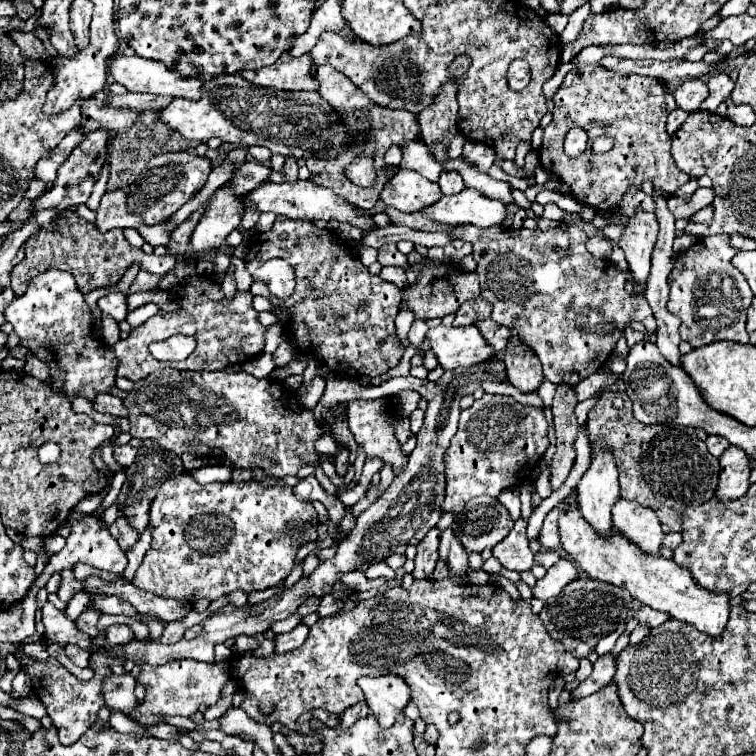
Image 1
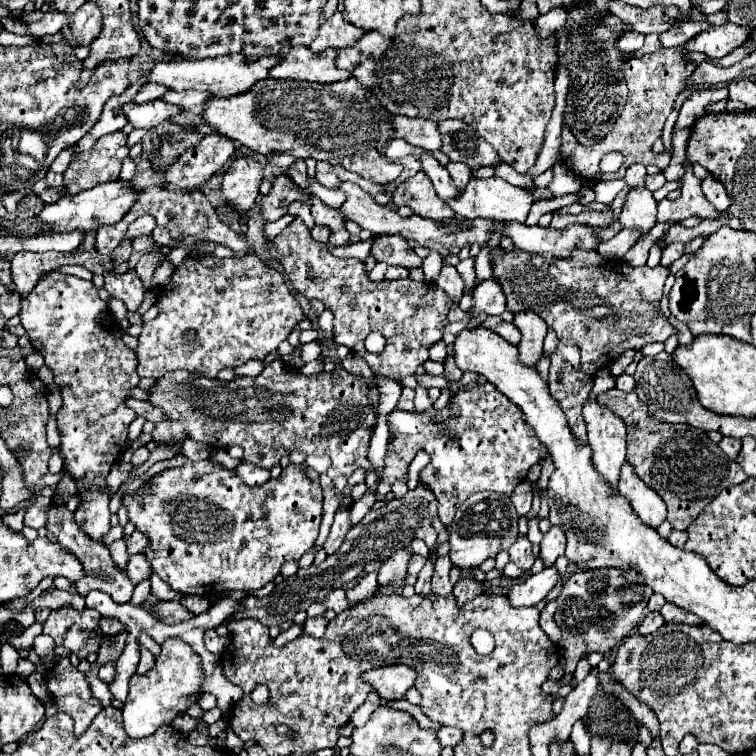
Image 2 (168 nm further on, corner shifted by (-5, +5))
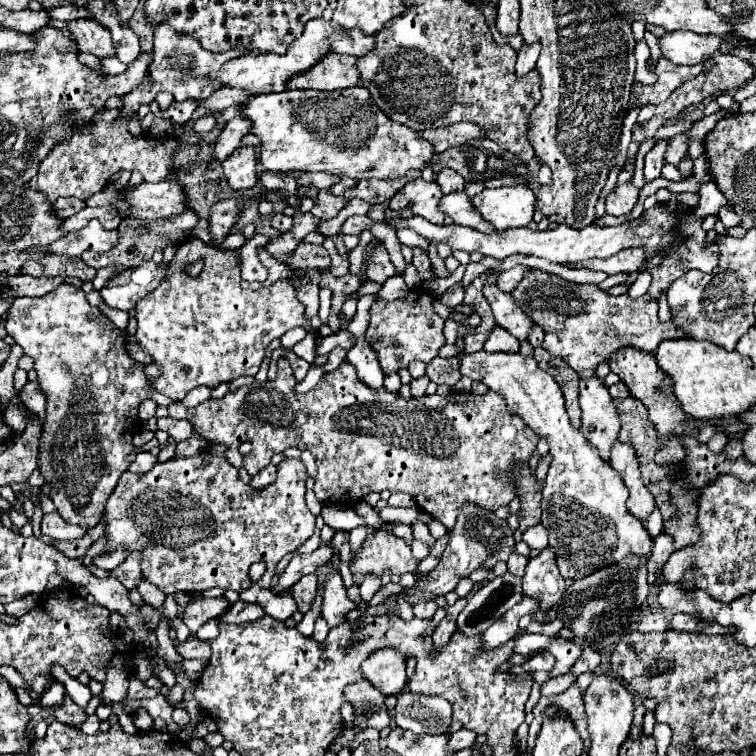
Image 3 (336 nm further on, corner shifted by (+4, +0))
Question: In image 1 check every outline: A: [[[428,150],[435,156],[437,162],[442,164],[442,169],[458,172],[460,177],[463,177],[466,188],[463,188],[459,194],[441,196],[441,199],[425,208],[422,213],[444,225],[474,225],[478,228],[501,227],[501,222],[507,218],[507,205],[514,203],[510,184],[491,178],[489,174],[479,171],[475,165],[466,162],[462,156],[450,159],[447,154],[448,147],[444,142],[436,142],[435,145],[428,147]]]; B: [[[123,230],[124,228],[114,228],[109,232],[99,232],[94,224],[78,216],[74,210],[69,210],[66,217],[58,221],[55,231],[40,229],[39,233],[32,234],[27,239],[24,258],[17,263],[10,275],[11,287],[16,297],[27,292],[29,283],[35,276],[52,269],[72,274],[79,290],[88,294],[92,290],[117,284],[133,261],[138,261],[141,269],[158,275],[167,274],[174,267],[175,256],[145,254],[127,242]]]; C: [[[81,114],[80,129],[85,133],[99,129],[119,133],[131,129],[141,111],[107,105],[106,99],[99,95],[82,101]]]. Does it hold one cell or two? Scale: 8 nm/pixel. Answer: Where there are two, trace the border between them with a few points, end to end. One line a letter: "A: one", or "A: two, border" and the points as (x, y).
A: two, border (466, 188), (477, 189), (484, 196), (495, 197), (506, 205)
B: one
C: one

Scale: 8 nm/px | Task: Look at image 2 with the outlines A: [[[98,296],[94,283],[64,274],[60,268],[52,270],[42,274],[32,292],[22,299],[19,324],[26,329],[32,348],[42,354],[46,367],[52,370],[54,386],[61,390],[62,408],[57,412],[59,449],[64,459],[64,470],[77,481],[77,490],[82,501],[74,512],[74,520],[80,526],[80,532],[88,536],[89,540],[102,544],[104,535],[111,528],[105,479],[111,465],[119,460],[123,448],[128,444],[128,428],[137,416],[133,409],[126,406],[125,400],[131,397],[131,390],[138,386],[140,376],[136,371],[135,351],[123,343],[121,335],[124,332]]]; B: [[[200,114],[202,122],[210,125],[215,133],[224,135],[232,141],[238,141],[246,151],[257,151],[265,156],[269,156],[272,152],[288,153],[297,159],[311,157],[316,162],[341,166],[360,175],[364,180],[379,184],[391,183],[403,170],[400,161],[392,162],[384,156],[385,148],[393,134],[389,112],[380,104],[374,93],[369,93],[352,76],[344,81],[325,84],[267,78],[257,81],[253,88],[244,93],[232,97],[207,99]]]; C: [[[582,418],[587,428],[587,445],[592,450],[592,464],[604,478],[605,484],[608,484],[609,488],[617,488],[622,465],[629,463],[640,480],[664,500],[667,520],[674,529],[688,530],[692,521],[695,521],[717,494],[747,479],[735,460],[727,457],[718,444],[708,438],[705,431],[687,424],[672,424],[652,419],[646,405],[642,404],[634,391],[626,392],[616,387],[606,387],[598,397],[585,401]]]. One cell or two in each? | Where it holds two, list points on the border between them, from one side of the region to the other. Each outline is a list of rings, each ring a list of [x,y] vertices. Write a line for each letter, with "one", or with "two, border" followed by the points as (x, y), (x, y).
A: one
B: one
C: two, border (595, 399), (602, 406), (609, 408), (625, 426), (626, 461)

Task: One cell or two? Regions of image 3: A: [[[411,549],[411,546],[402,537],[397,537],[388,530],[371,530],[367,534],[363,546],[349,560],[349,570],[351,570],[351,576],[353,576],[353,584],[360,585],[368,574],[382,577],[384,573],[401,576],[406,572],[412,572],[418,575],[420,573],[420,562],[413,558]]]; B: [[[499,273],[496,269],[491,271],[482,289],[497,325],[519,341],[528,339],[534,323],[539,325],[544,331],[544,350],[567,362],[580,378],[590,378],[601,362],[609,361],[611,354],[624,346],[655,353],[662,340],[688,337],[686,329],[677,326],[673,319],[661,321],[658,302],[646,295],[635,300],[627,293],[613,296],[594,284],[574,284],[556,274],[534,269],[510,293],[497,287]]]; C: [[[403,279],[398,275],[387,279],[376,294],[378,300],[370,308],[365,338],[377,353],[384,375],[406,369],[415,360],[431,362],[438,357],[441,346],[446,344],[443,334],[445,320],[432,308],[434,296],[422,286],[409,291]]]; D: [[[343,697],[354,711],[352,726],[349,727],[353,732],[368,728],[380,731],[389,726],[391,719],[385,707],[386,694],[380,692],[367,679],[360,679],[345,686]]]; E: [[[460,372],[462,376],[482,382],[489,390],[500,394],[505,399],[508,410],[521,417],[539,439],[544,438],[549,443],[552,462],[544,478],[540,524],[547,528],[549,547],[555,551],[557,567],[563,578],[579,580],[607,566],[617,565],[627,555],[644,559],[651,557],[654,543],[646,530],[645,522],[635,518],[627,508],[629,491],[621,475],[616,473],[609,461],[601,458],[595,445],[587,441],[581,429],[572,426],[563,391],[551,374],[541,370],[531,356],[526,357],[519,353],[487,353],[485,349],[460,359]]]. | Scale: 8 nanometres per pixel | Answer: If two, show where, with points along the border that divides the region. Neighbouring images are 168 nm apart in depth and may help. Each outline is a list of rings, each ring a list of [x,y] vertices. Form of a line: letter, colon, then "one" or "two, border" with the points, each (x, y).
A: one
B: two, border (512, 293), (514, 301), (534, 322)
C: two, border (409, 291), (405, 298), (393, 300), (378, 299)
D: one
E: one

